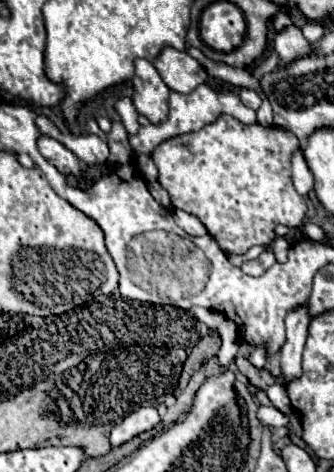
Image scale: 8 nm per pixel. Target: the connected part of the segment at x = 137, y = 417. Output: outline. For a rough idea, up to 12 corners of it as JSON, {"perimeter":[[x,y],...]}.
{"perimeter":[[154,406],[138,408],[112,428],[110,444],[122,446],[154,428],[160,416]]}

